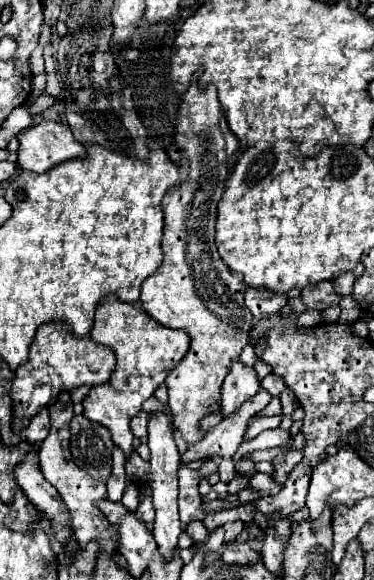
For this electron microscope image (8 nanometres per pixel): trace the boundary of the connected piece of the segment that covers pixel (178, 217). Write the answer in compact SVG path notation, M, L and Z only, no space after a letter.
M199 69L189 89L179 99L179 113L177 113L177 143L187 155L189 173L183 181L173 185L165 199L163 199L163 213L165 213L165 227L163 227L163 239L161 239L161 251L163 251L163 263L149 279L145 279L141 287L141 307L161 325L171 329L183 329L191 337L191 347L187 355L173 367L171 375L165 379L169 387L169 409L173 413L173 423L179 429L181 437L193 445L205 437L205 431L201 429L201 419L207 417L207 413L221 413L221 385L227 377L227 371L231 369L233 359L237 359L243 351L243 347L249 343L249 331L253 327L253 315L247 311L243 303L243 295L247 287L243 287L243 275L235 275L227 271L223 259L219 259L217 247L215 247L215 219L217 219L217 203L225 191L227 173L229 173L229 157L239 149L239 139L231 135L231 129L227 127L227 119L223 119L223 109L219 107L217 89L215 85L207 85L205 89L199 87L199 75L203 69Z

